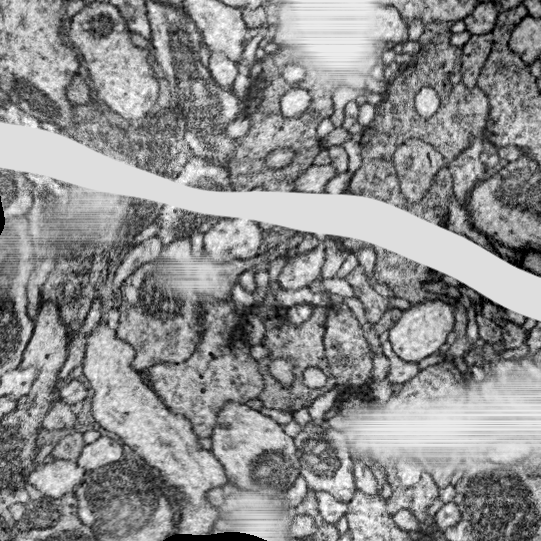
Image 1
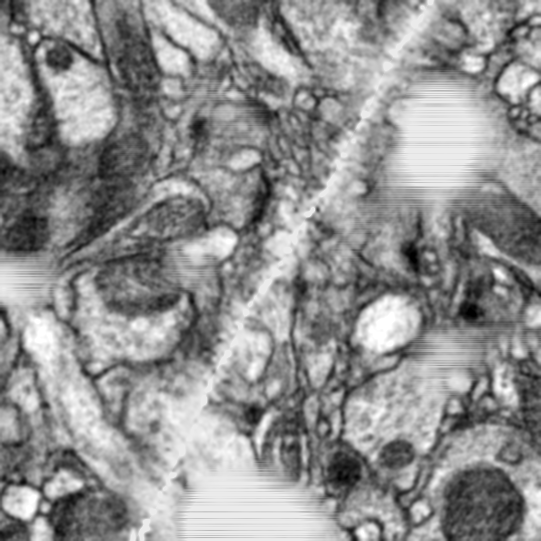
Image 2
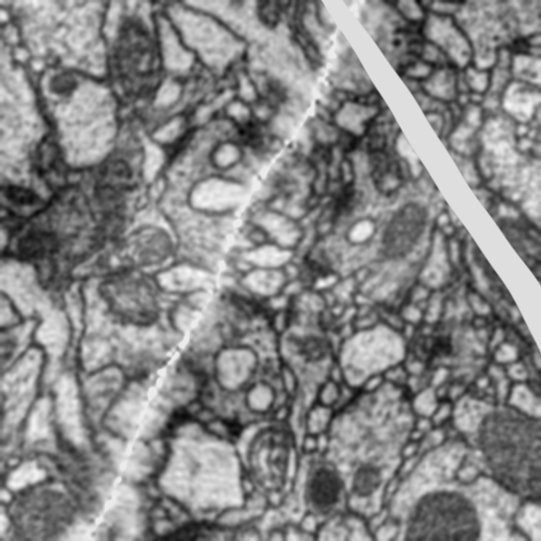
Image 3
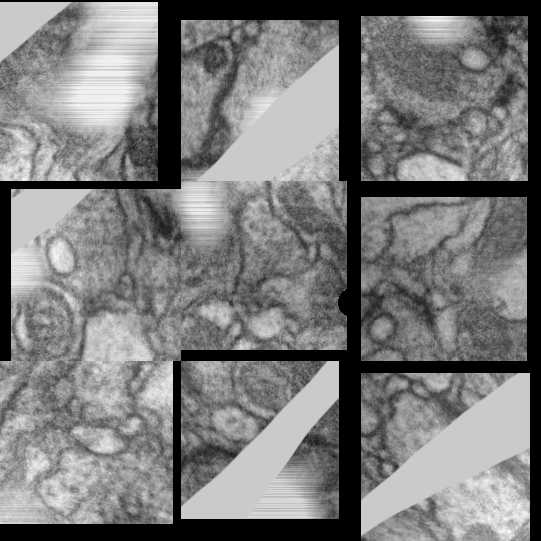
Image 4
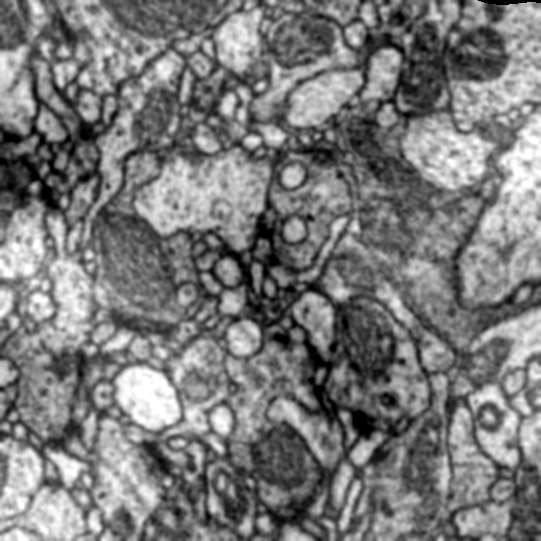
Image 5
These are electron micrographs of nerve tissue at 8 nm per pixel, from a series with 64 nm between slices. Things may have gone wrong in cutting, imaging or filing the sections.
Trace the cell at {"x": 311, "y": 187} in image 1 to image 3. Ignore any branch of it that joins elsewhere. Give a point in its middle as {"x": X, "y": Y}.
{"x": 285, "y": 234}

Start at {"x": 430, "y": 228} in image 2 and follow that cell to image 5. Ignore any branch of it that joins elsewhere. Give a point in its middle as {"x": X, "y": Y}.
{"x": 45, "y": 395}

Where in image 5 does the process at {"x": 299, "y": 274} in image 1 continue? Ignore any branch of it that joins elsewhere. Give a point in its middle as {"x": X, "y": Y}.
{"x": 244, "y": 337}

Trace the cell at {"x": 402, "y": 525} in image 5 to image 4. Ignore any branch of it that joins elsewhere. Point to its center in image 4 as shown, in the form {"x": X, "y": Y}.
{"x": 186, "y": 268}

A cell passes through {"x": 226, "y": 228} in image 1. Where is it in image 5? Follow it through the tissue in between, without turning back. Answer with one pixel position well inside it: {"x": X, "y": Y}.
{"x": 311, "y": 311}

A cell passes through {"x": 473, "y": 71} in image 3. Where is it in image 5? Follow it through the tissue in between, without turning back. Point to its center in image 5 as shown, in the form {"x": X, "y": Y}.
{"x": 88, "y": 108}

